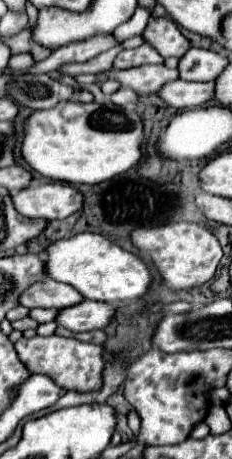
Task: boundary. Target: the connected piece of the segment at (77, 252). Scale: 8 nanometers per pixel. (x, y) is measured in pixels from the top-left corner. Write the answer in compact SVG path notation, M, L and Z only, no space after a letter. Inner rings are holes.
M83 232L49 244L45 262L49 278L71 284L75 290L79 290L79 294L83 294L83 298L89 300L103 300L103 302L139 300L149 292L153 284L151 270L139 256L123 250L109 238L93 232Z

